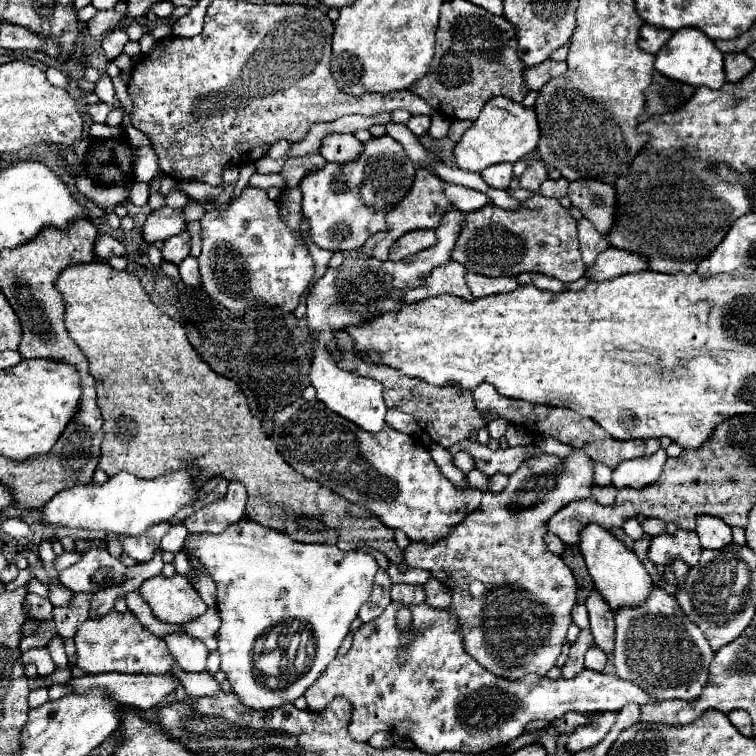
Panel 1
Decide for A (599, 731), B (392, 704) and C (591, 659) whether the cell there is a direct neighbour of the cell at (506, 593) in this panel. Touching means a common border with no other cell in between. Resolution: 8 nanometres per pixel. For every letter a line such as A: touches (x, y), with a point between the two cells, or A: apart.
A: apart
B: touches (479, 663)
C: apart

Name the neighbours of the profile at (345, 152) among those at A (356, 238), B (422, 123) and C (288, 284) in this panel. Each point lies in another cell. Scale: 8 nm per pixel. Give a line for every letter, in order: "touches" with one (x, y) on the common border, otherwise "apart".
A: touches (350, 162)
B: apart
C: apart

